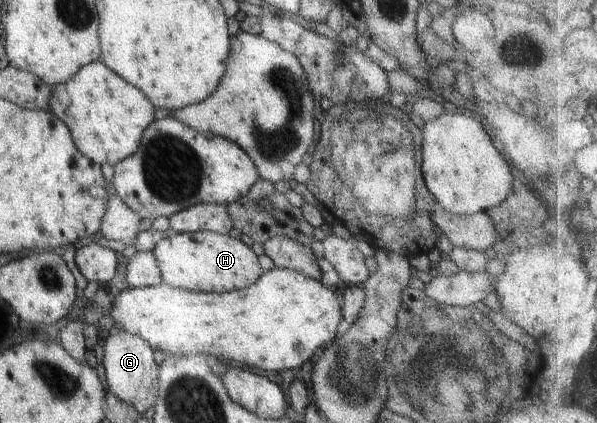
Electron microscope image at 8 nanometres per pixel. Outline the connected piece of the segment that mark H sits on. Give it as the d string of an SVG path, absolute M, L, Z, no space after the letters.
M203 232L168 233L151 249L162 284L195 292L229 292L254 283L263 270L252 248L229 234Z

